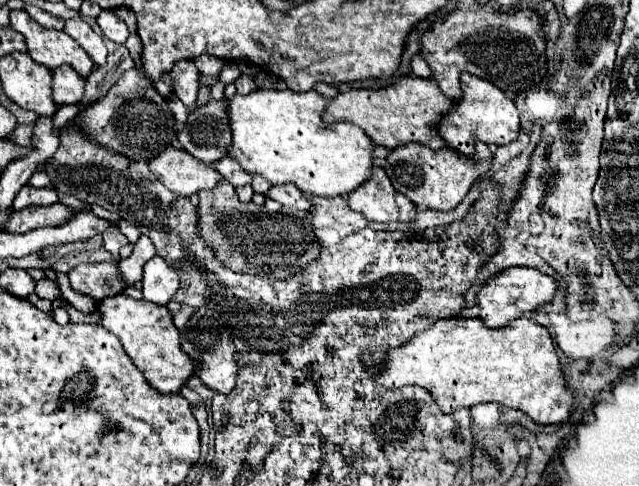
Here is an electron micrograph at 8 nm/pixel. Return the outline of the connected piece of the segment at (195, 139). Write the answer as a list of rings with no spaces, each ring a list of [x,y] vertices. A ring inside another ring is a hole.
[[[209,102],[195,108],[187,118],[185,128],[179,132],[179,142],[183,150],[205,164],[213,164],[227,156],[231,128],[227,122],[225,102]]]

